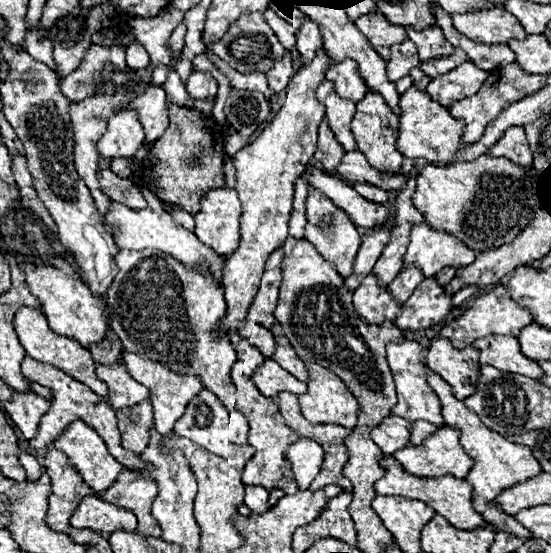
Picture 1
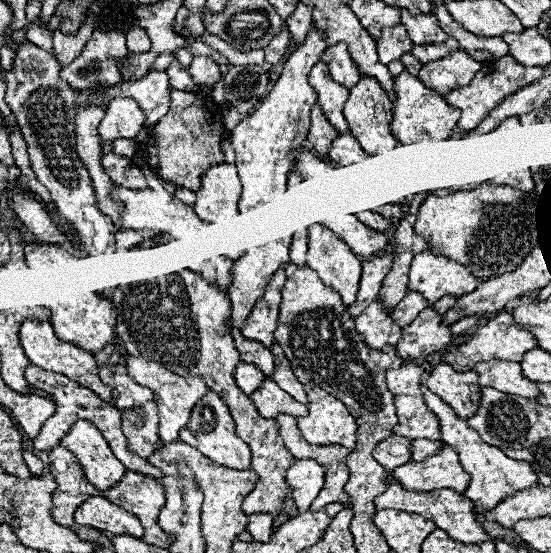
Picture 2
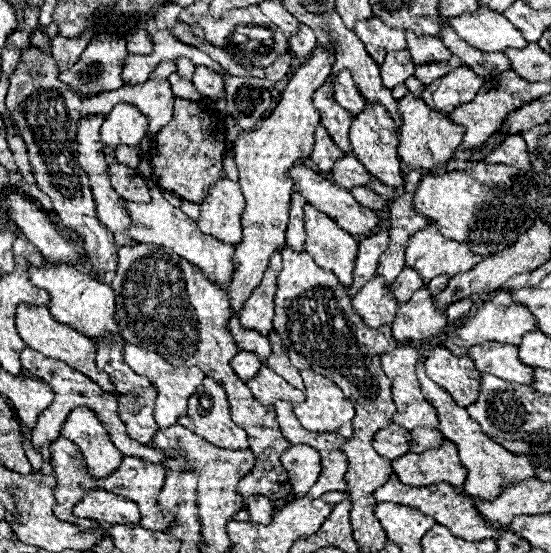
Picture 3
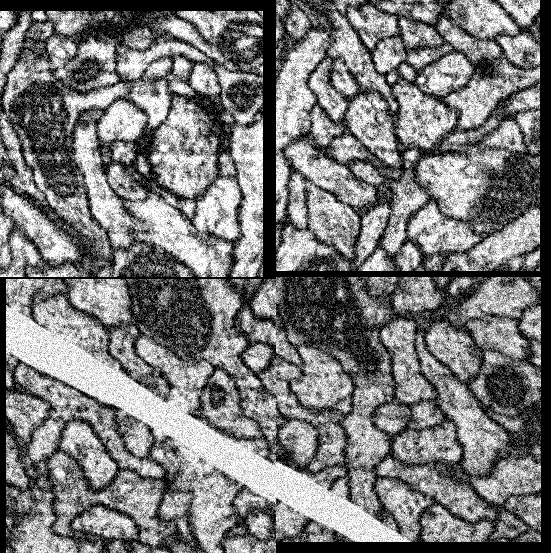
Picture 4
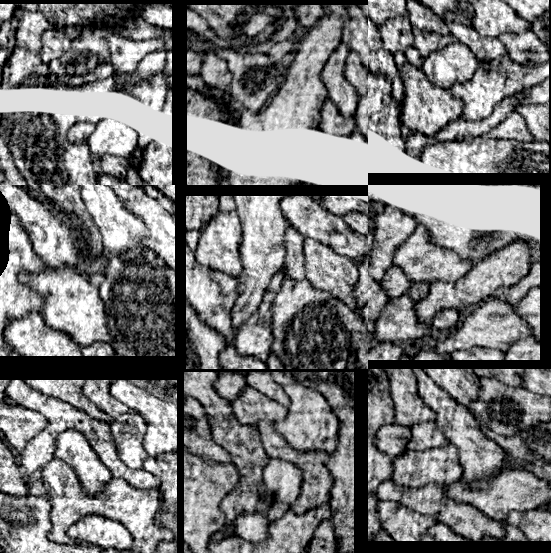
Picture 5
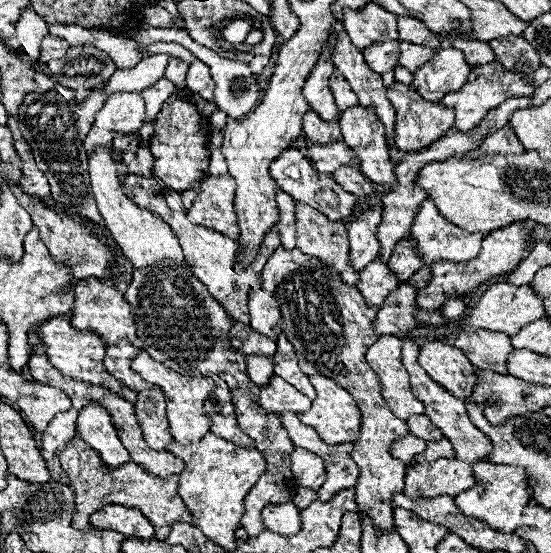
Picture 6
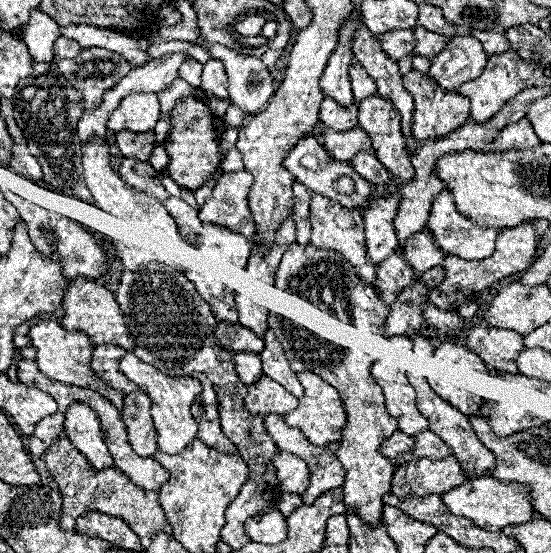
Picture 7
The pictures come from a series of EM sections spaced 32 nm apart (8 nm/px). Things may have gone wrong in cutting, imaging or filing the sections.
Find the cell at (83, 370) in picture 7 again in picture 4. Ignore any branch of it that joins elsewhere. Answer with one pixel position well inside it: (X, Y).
(78, 331)

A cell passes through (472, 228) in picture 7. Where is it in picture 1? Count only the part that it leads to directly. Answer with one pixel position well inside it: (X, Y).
(431, 250)

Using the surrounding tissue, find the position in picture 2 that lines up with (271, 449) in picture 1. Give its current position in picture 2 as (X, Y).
(272, 474)

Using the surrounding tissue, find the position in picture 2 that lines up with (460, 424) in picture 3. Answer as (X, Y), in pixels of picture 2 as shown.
(462, 434)

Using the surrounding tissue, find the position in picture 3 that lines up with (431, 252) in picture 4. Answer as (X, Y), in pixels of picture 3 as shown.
(432, 274)

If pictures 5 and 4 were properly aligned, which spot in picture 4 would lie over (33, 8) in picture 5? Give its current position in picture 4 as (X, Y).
(38, 16)

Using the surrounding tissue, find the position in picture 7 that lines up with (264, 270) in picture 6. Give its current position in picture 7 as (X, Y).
(277, 268)

